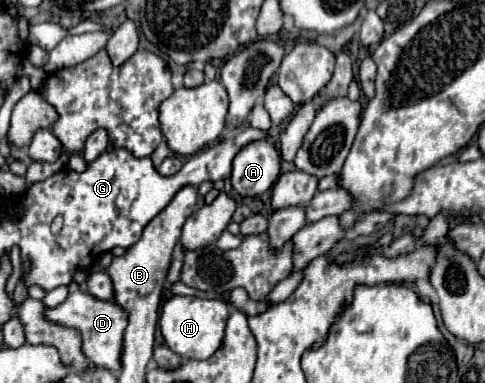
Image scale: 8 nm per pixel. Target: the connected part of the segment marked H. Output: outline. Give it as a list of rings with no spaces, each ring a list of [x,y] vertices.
[[[175,295],[169,301],[165,301],[161,309],[161,335],[165,345],[185,357],[185,359],[209,359],[221,345],[223,333],[225,333],[225,321],[229,317],[227,303],[221,299],[201,299],[201,297],[185,297]]]

